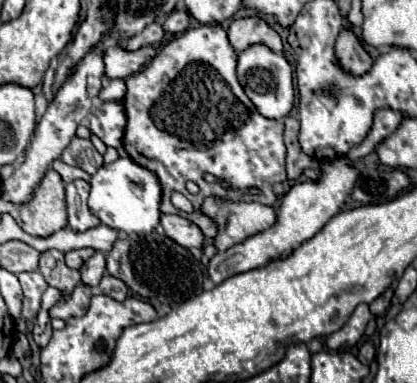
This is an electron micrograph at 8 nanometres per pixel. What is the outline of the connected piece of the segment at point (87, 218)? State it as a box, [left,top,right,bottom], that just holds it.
[65,180,101,232]

